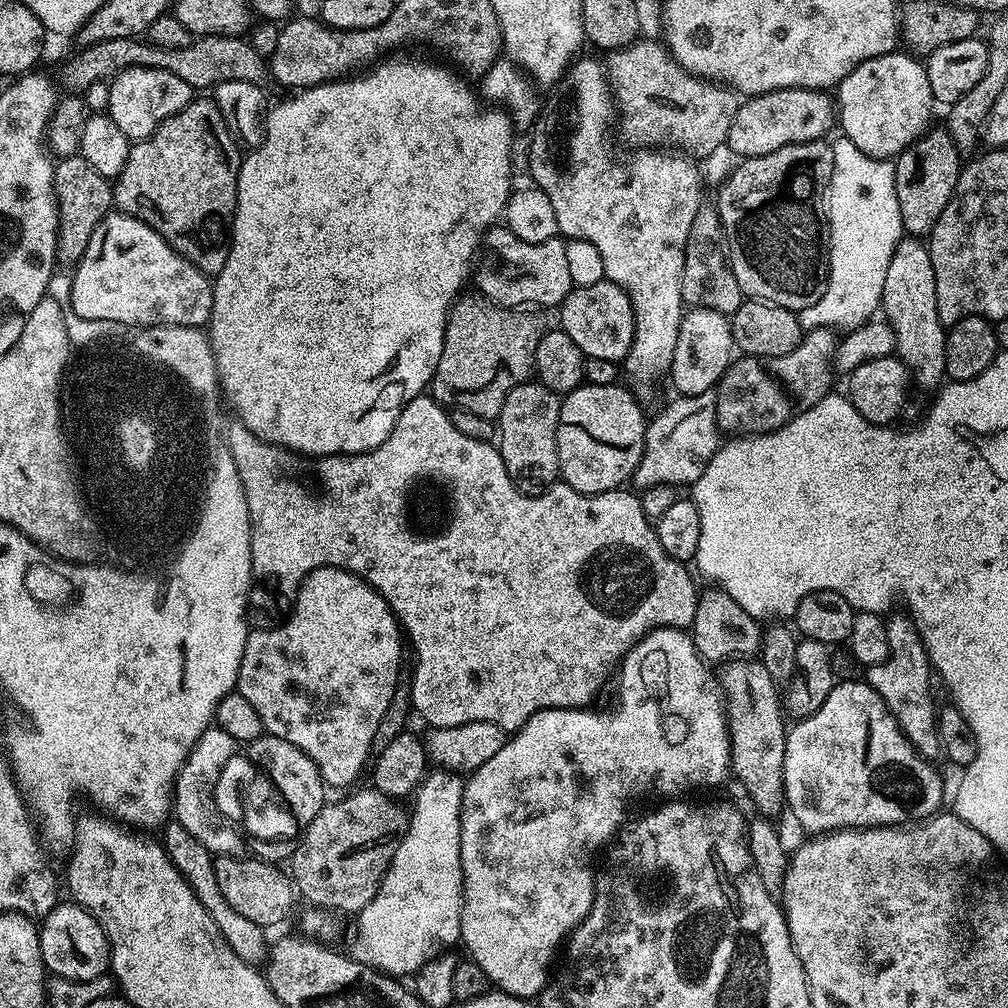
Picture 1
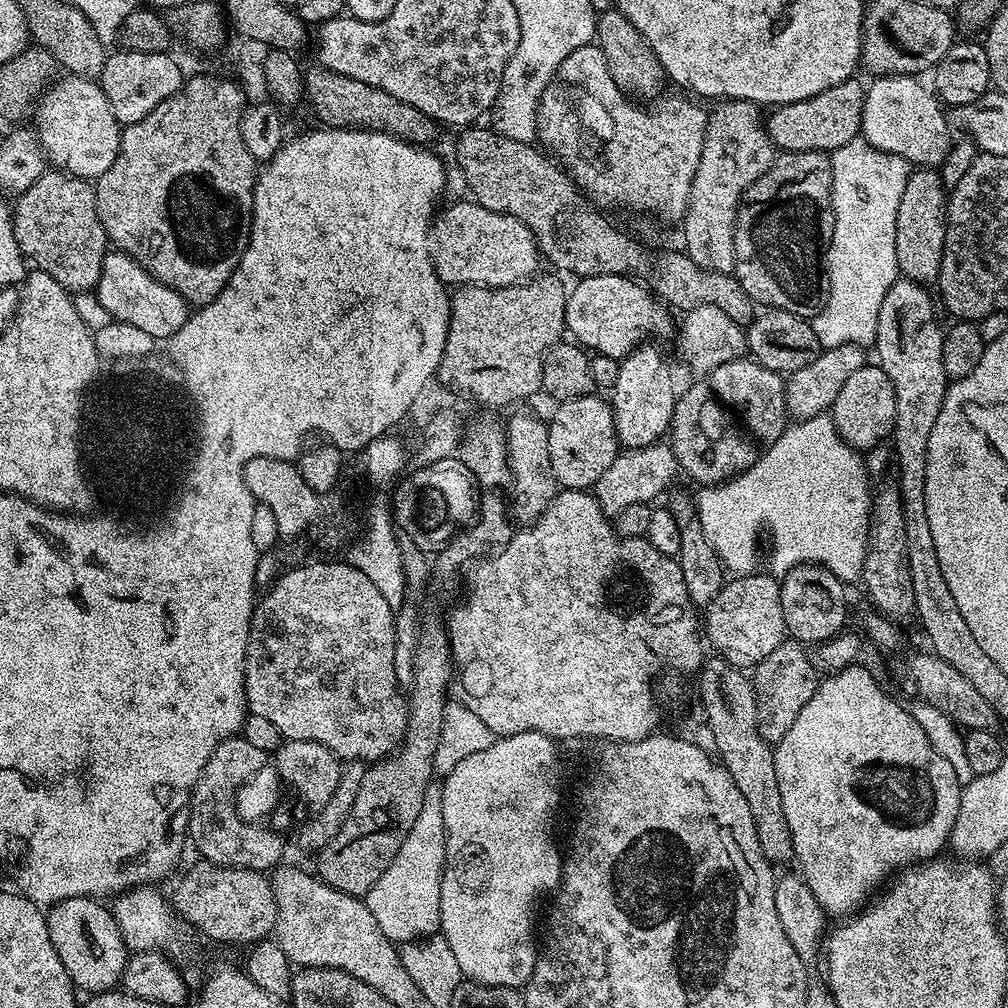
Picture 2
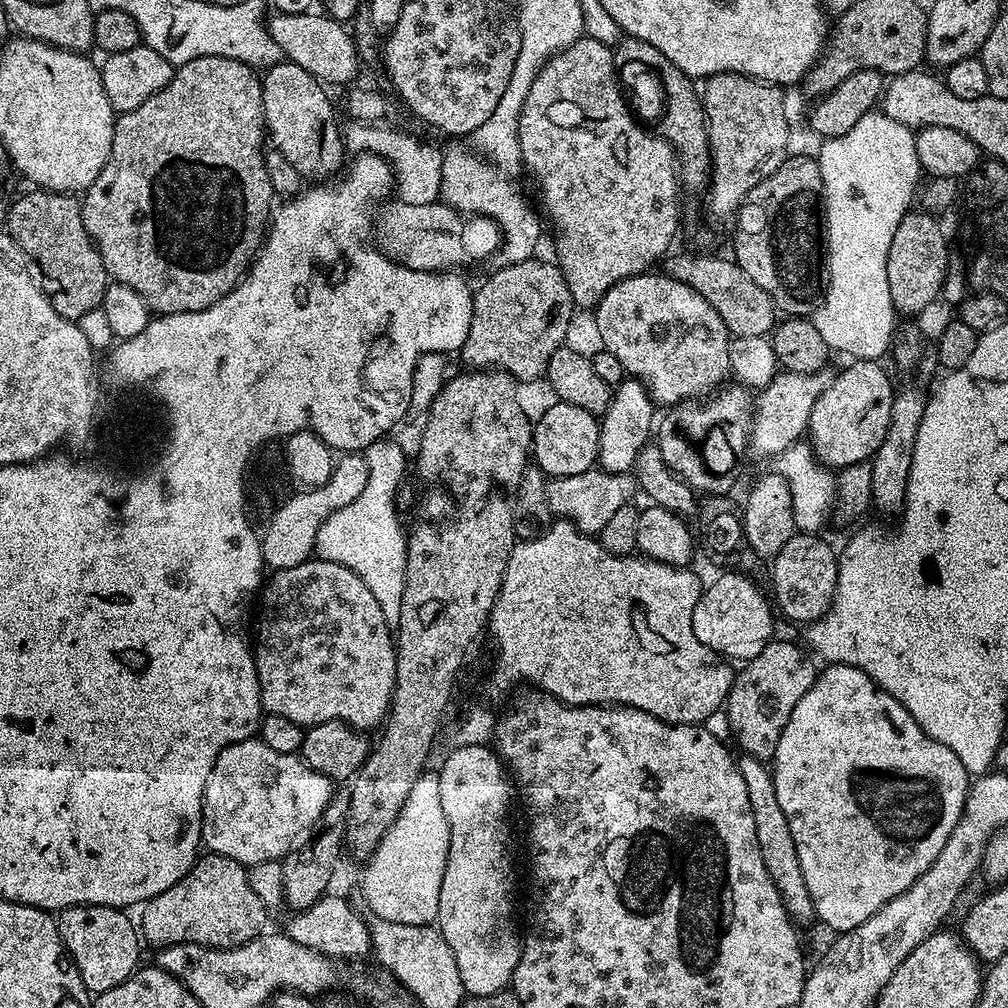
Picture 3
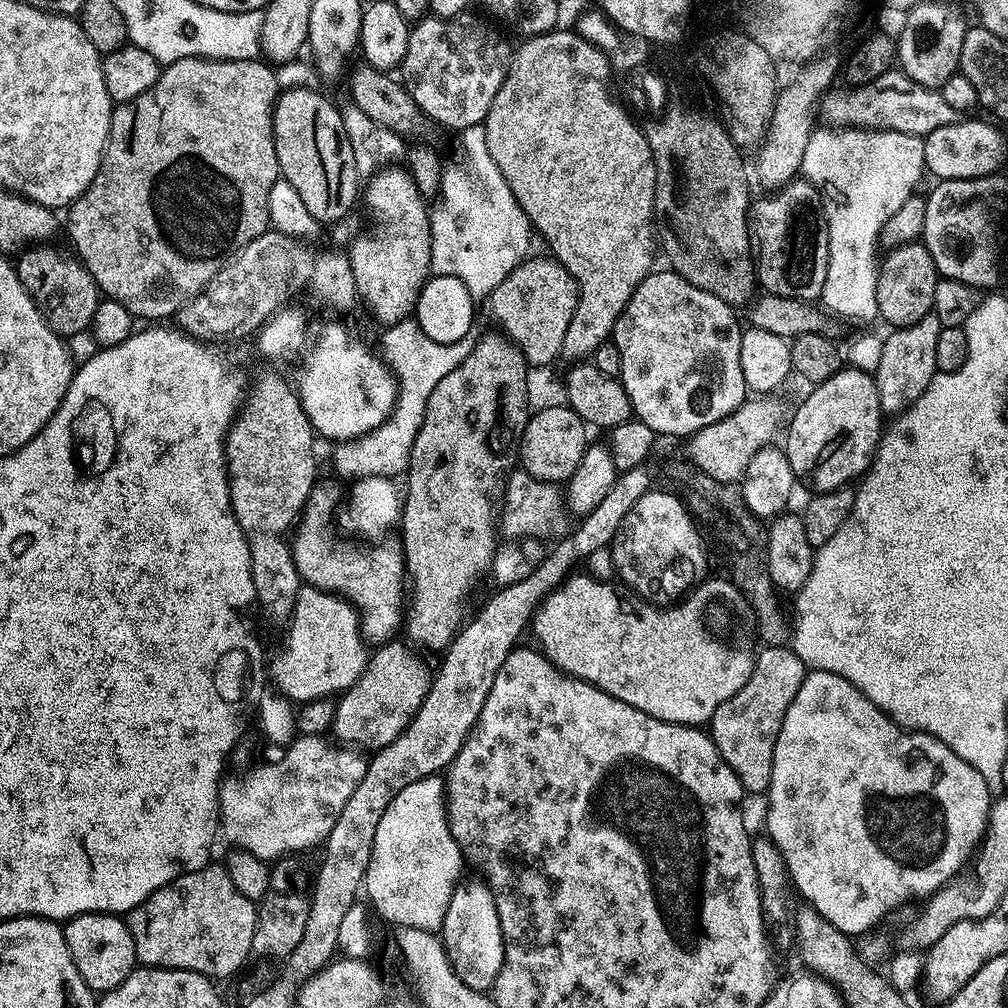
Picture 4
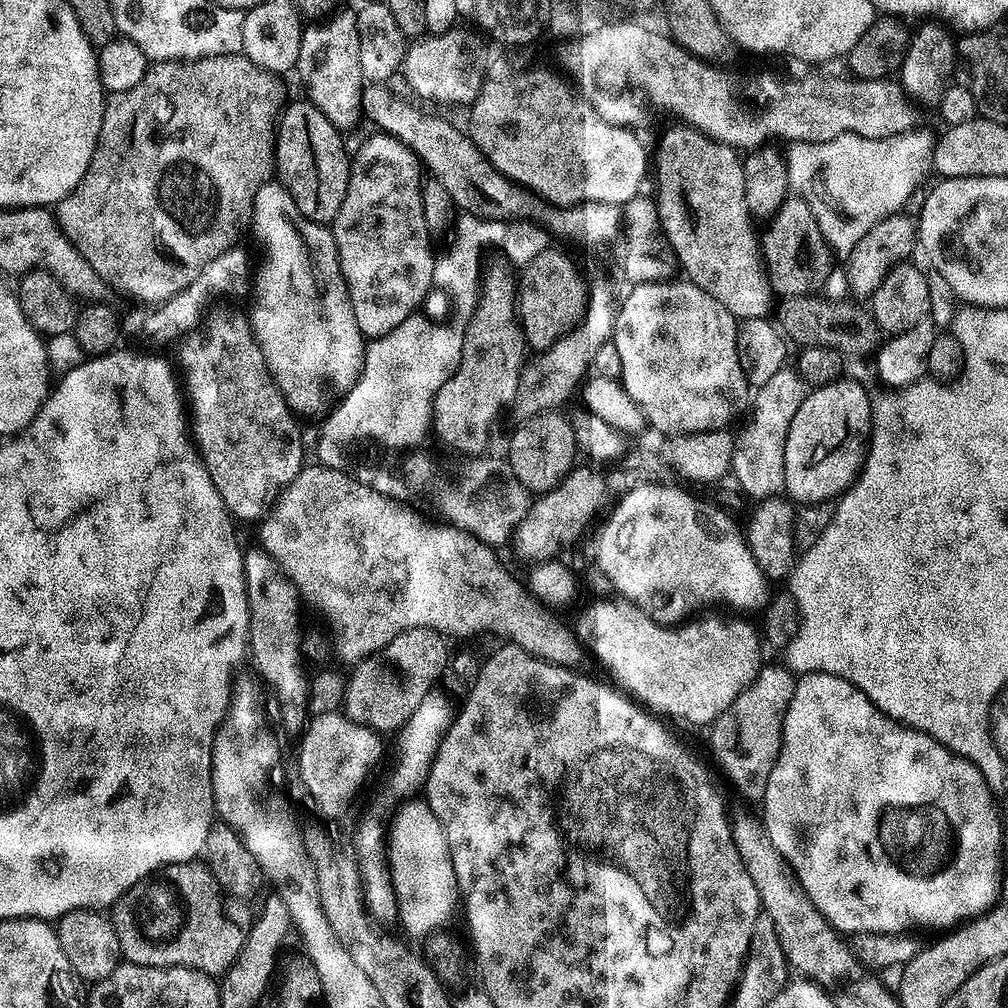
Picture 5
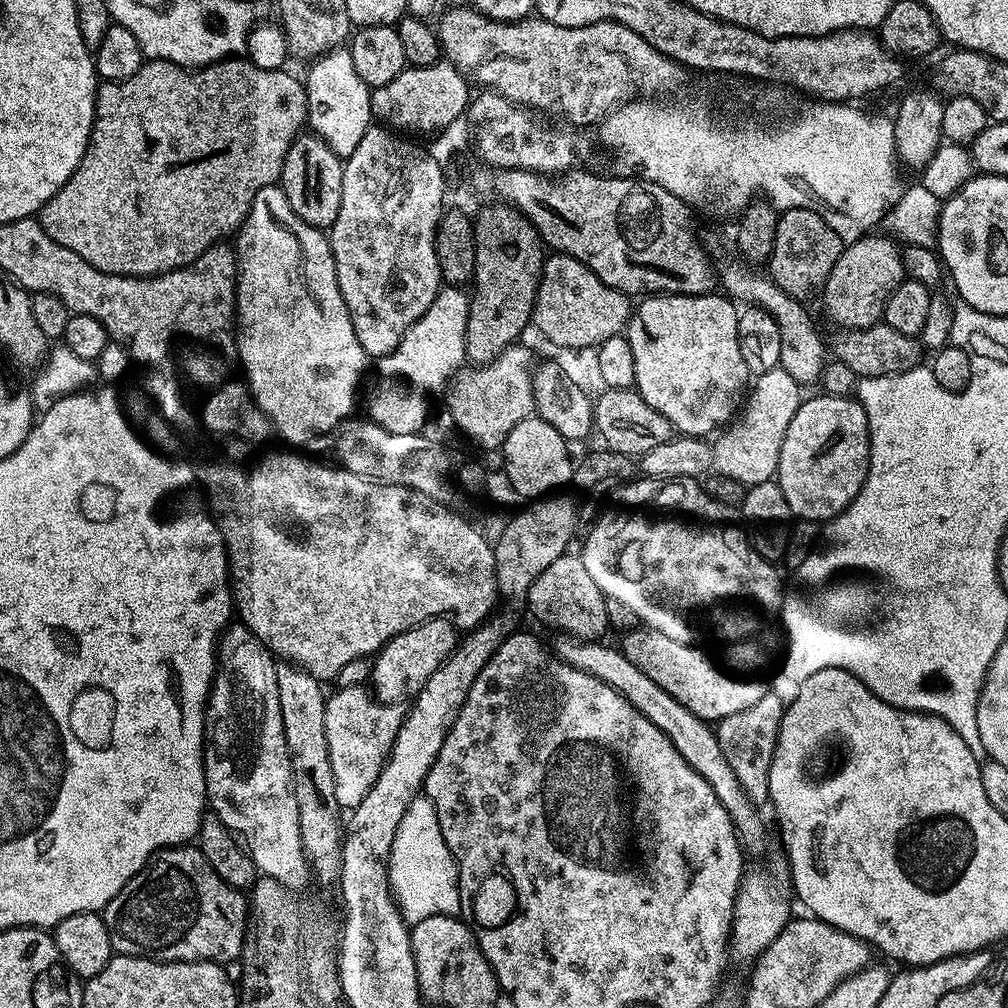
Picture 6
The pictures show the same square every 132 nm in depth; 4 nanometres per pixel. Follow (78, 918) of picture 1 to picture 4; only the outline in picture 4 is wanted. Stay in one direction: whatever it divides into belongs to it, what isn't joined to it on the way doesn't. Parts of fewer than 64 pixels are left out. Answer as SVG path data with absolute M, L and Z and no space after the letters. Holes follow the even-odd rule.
M87 912L73 916L63 925L66 946L82 982L93 994L103 994L122 986L126 978L137 967L136 947L127 923L111 912Z

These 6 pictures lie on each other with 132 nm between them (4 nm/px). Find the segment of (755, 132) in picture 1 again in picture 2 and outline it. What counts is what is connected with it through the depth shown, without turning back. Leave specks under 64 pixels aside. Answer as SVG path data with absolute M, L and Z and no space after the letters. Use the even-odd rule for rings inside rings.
M850 79L837 88L826 90L814 98L806 101L806 109L812 115L812 120L803 124L800 121L799 104L782 104L771 109L767 113L766 127L772 143L777 149L785 152L827 152L829 154L836 149L846 146L850 141L857 139L862 110L864 109L863 87L856 85L855 79Z

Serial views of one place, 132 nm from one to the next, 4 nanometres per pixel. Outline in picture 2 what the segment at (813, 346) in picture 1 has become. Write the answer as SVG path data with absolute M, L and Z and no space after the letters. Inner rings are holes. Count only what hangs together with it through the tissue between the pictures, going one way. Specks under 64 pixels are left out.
M737 358L715 365L712 372L696 382L697 384L690 385L685 392L683 389L683 398L677 399L670 429L670 444L676 453L679 467L683 471L685 468L689 478L697 480L697 485L721 484L749 468L757 455L778 442L778 438L788 427L790 417L784 393L786 380L781 373L767 369L753 358Z

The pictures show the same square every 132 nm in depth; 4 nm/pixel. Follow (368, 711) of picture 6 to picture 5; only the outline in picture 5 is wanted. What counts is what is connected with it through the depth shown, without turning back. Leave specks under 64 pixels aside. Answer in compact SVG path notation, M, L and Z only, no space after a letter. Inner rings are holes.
M343 711L312 716L300 743L300 774L321 810L336 816L348 808L364 779L384 752L381 733L354 721Z

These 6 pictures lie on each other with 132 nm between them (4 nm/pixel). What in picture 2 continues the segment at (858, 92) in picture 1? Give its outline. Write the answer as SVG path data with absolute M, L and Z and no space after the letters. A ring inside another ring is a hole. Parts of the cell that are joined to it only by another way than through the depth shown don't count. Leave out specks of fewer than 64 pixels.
M880 74L873 80L876 81L867 85L864 93L859 126L863 139L878 150L907 160L912 166L936 168L943 164L954 143L945 105L931 91L924 92L916 76Z

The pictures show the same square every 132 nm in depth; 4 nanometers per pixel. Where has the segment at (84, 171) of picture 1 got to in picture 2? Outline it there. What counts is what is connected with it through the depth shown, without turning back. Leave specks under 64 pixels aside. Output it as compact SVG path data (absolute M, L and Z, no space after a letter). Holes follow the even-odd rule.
M45 170L30 190L15 197L12 225L21 252L39 271L50 274L70 294L95 289L110 241L98 218L96 189L89 181L68 172Z

